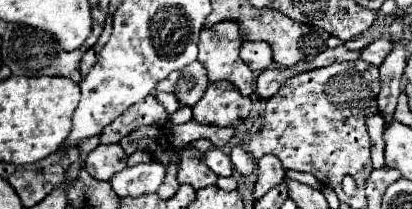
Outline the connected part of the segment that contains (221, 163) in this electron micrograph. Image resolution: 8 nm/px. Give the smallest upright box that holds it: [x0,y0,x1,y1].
[205,149,233,177]

